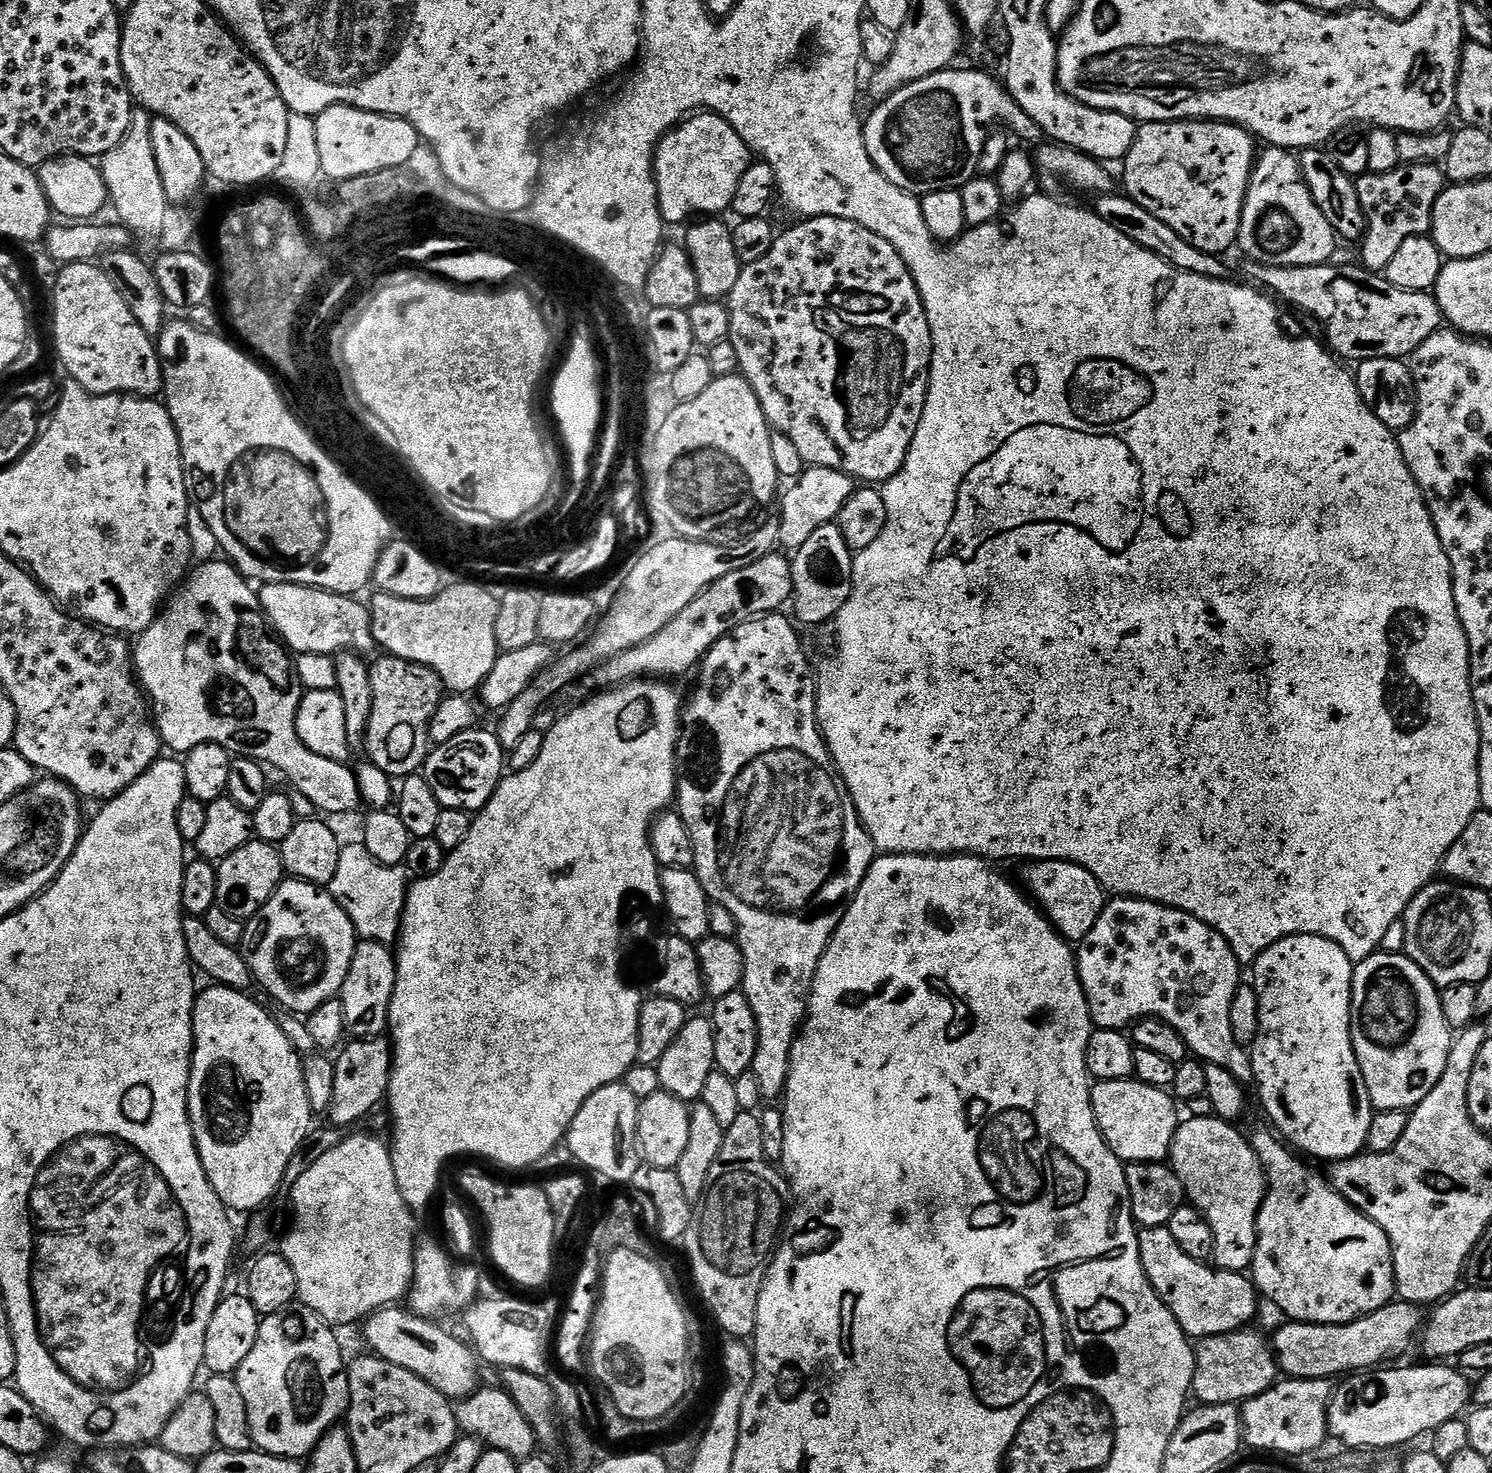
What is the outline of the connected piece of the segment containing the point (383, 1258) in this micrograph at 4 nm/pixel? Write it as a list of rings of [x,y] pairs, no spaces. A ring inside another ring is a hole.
[[[345,1135],[340,1144],[334,1146],[334,1150],[330,1150],[330,1154],[322,1154],[322,1158],[318,1158],[318,1162],[314,1162],[314,1166],[310,1166],[310,1170],[306,1170],[306,1174],[302,1174],[302,1178],[298,1178],[295,1184],[291,1185],[290,1192],[292,1192],[292,1229],[285,1234],[284,1241],[278,1245],[278,1251],[286,1258],[286,1262],[290,1262],[290,1270],[294,1270],[296,1294],[303,1307],[318,1314],[325,1322],[333,1326],[356,1323],[359,1325],[367,1321],[372,1313],[379,1312],[382,1308],[399,1305],[407,1297],[416,1265],[414,1236],[412,1240],[413,1213],[408,1203],[402,1198],[402,1190],[398,1190],[398,1178],[394,1174],[392,1153],[385,1141],[383,1144],[376,1136]]]

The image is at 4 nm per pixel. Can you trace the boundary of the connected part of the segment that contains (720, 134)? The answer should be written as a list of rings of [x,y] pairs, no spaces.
[[[701,110],[680,121],[660,139],[652,170],[656,173],[658,206],[665,225],[680,224],[695,212],[724,214],[732,206],[736,184],[754,163],[746,142],[738,138],[734,126],[716,112]]]

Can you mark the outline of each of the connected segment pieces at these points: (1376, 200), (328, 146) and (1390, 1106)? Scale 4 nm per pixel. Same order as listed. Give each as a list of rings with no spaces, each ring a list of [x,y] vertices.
[[[1401,163],[1389,172],[1367,171],[1355,177],[1355,182],[1366,221],[1366,231],[1358,244],[1359,263],[1370,272],[1383,273],[1407,240],[1431,233],[1434,202],[1446,187],[1444,169],[1435,164]]]
[[[335,104],[330,106],[325,112],[320,113],[316,117],[316,129],[318,130],[318,154],[322,158],[322,173],[329,181],[349,180],[350,178],[358,178],[366,174],[374,174],[378,170],[386,170],[387,168],[404,168],[407,160],[416,152],[416,147],[421,147],[422,141],[420,135],[414,130],[414,126],[410,126],[410,122],[399,120],[397,116],[383,116],[377,112],[367,112],[361,108],[352,108],[349,104]]]
[[[1377,950],[1370,958],[1359,961],[1355,965],[1352,973],[1352,1045],[1354,1054],[1358,1058],[1358,1066],[1362,1070],[1362,1078],[1366,1078],[1366,1090],[1370,1090],[1370,1102],[1376,1112],[1386,1110],[1402,1110],[1408,1112],[1438,1086],[1438,1078],[1442,1078],[1442,1070],[1446,1070],[1446,1062],[1450,1058],[1452,1041],[1454,1039],[1454,1029],[1446,1022],[1446,1014],[1442,1014],[1442,1002],[1440,1001],[1440,988],[1431,978],[1414,963],[1411,958],[1399,952],[1382,952]]]

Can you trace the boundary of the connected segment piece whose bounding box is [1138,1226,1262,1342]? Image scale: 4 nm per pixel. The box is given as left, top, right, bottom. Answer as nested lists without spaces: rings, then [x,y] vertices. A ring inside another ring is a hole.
[[[1167,1226],[1141,1227],[1138,1235],[1142,1270],[1146,1270],[1150,1286],[1154,1286],[1158,1298],[1162,1298],[1189,1338],[1199,1342],[1218,1334],[1238,1332],[1253,1323],[1251,1320],[1262,1300],[1255,1283],[1245,1273],[1217,1270],[1211,1263],[1190,1258],[1190,1254],[1174,1242],[1174,1234],[1170,1234]]]

